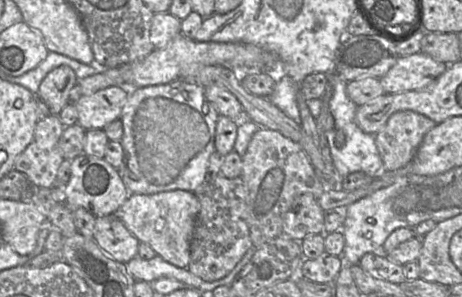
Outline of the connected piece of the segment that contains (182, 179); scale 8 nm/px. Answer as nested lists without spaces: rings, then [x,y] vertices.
[[[176,79],[167,84],[131,88],[120,117],[124,129],[123,136],[120,140],[124,150],[124,159],[122,165],[118,168],[120,177],[129,194],[155,194],[177,189],[196,192],[205,182],[210,156],[216,150],[215,132],[219,116],[220,114],[214,104],[206,99],[204,86],[190,79]]]

